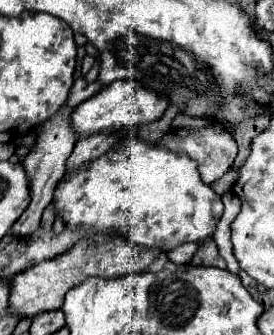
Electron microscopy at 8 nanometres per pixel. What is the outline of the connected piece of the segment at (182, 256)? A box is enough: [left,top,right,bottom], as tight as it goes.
[168,243,196,265]

